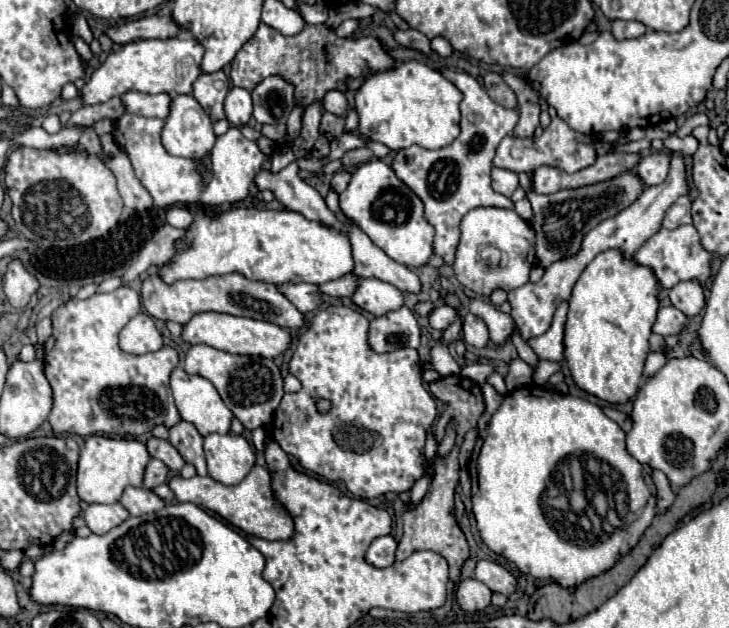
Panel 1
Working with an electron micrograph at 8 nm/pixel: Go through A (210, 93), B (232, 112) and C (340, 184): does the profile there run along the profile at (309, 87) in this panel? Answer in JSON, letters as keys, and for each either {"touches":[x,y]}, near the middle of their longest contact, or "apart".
{"A":{"touches":[228,77]},"B":{"touches":[241,87]},"C":"apart"}

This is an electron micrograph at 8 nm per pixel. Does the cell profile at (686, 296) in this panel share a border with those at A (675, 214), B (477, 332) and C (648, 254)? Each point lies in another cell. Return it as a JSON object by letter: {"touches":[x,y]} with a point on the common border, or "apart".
{"A":"apart","B":"apart","C":{"touches":[684,280]}}

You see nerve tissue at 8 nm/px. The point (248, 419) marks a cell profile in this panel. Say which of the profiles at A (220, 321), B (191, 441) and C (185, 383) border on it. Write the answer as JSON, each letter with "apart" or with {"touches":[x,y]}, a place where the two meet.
{"A":{"touches":[228,351]},"B":"apart","C":{"touches":[214,387]}}

